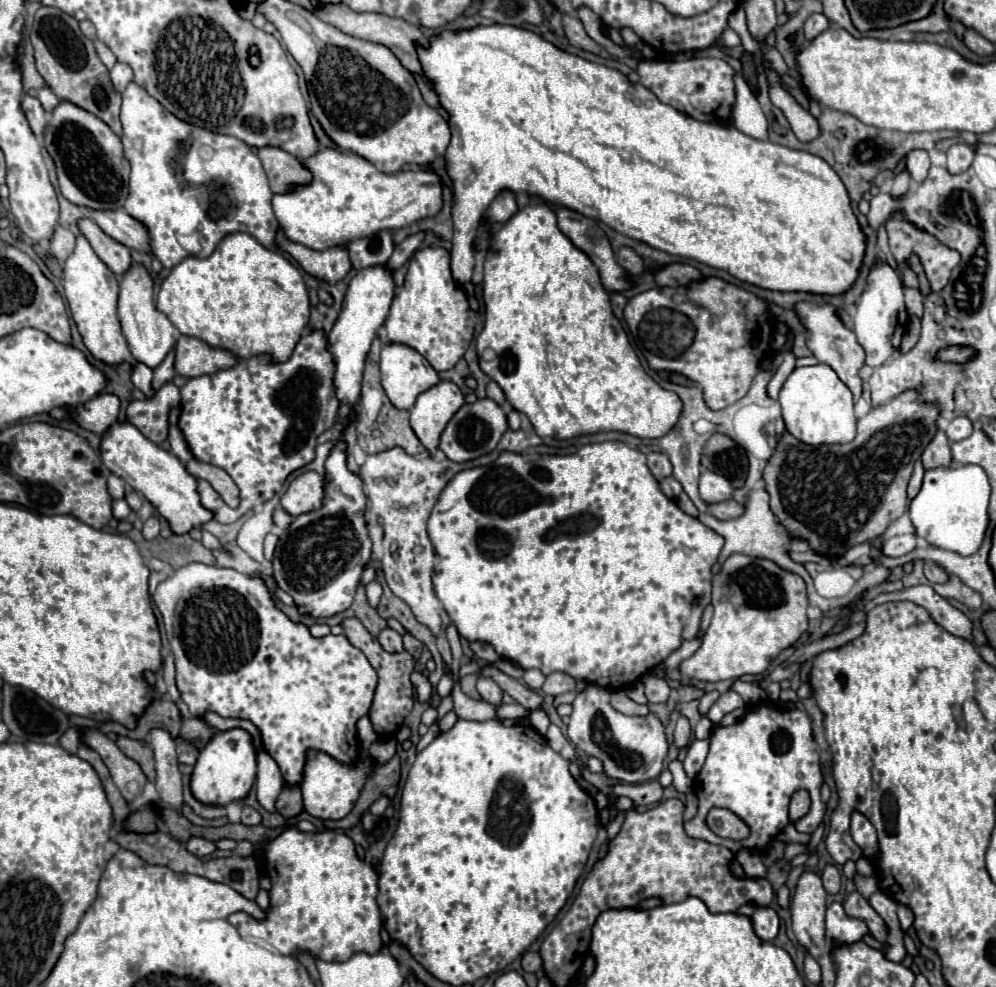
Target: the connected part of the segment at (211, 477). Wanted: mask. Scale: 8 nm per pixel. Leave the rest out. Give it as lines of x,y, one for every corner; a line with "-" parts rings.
191,459
191,461
185,465
185,469
187,469
189,475
193,475
193,477
209,481
209,485
211,485
223,499
229,499
229,497
233,497
233,495
239,491
237,485
233,483
233,479
231,479
223,469
219,469
219,467
215,467
215,465
207,465
207,463
201,463
201,461
197,461
197,459

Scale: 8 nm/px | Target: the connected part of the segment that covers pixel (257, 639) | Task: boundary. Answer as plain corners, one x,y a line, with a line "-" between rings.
189,563
181,569
177,569
171,577
167,577
163,583
159,583
157,591
153,593
153,601
159,607
163,621
171,621
173,631
169,633
169,647
171,653
175,657
175,669
177,669
177,689
181,693
181,699
189,705
189,711
193,717
203,715
205,711
215,711
221,717
239,717
239,719
249,719
259,731
261,731
261,739
263,739
263,749
269,751
269,755
277,761
285,781
289,785
297,785
301,781
303,775
303,765
305,765
305,753
309,749
317,749
323,751
331,757
335,757
341,763
353,763
359,757
359,741
357,741
357,731
355,731
355,723
359,717
367,715
371,701
373,701
373,693
377,687
377,673
371,667
371,663
367,661
367,657
353,647
345,635
327,635
323,639
315,639
311,637
309,629
301,623
291,623
287,619
287,615
283,615
275,603
271,601
271,591
265,587
265,583
257,577
247,577
241,575
233,569
223,569
223,567
215,567
215,565
205,565
205,563

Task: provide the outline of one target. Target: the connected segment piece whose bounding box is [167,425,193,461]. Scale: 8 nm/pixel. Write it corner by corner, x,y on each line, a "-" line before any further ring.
177,425
169,427
169,437
167,439
169,439
171,451
177,455
177,459
189,461
193,457
191,451
189,451
189,447
187,447
187,443
185,443
185,439
183,439
183,435
181,435
181,429

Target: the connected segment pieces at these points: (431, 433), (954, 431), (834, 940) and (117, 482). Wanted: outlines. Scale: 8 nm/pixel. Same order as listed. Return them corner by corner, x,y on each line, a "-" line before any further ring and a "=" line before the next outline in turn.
439,381
423,391
411,407
411,427
429,453
435,453
445,423
465,403
461,389
451,381
=
955,417
949,425
947,425
947,437
955,443
955,441
961,441
961,439
967,439
969,435
973,433
973,425
967,417
=
831,903
827,907
827,939
831,941
831,947
857,943
867,935
867,931
865,921
847,917
841,903
=
111,475
109,477
109,495
113,499
123,499
123,493
125,493
125,481
117,475

